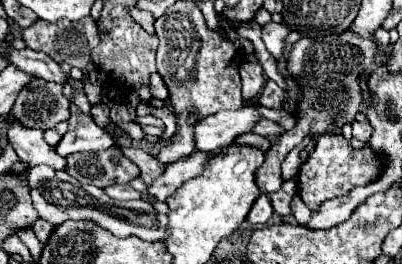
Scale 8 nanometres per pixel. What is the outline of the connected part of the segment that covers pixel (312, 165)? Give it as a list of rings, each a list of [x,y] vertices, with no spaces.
[[[341,130],[335,132],[325,132],[317,138],[315,150],[309,154],[307,162],[301,164],[299,168],[299,178],[297,178],[297,188],[301,200],[307,204],[309,210],[319,208],[329,198],[337,196],[347,196],[355,184],[371,184],[383,174],[383,158],[369,146],[365,144],[361,150],[355,150],[349,140],[343,138]]]

